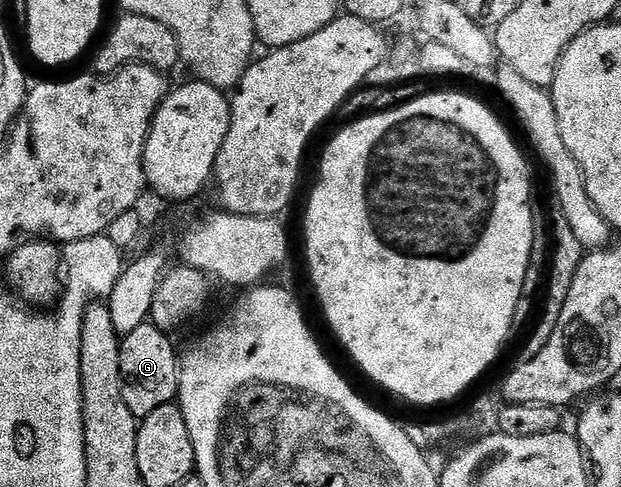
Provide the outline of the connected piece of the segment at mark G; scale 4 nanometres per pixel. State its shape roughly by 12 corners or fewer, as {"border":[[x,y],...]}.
{"border":[[151,322],[120,341],[137,421],[180,395],[173,337]]}

